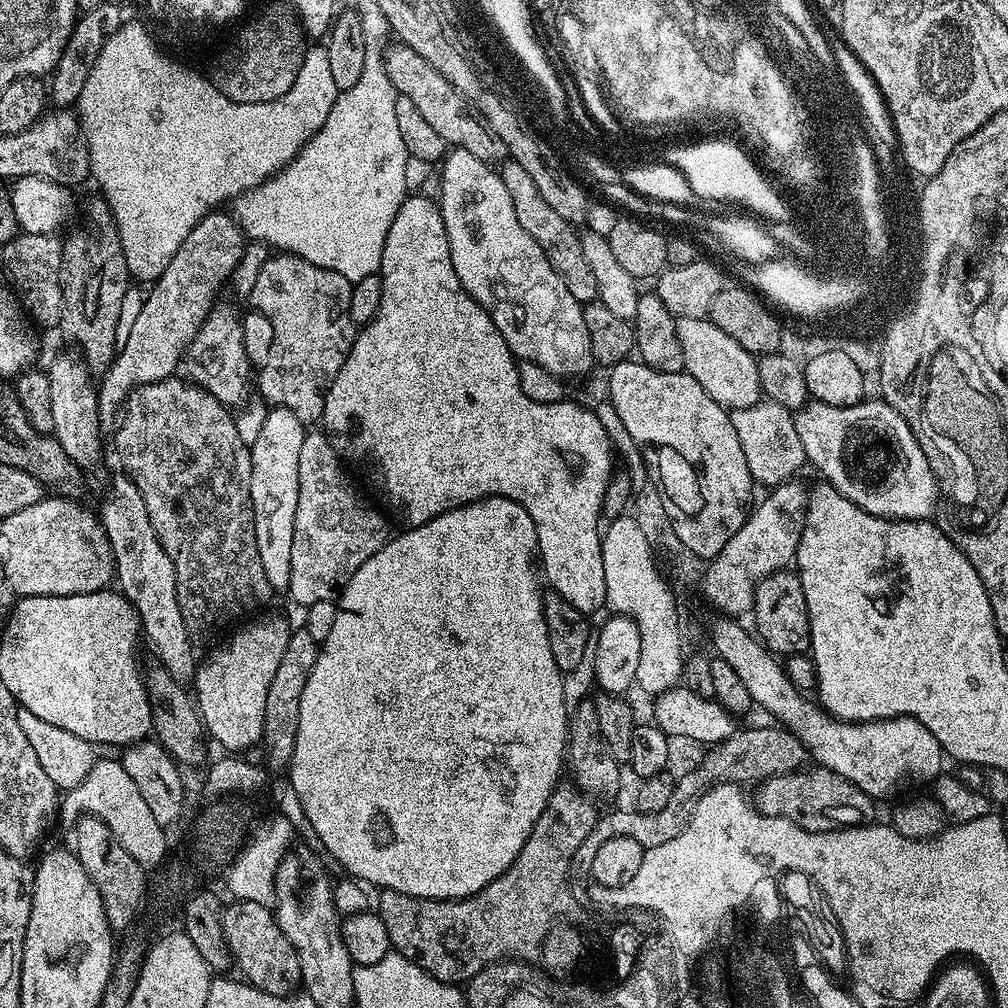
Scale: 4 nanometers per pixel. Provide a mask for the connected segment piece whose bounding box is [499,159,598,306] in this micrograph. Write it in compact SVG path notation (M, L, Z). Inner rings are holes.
M509 159L499 169L502 182L506 182L506 190L510 194L510 202L514 202L514 214L518 214L518 222L542 246L550 266L562 278L566 290L574 294L574 298L580 305L592 303L596 299L597 284L594 282L594 273L590 271L590 266L586 266L586 257L582 255L582 246L580 245L580 236L573 225L566 222L566 218L560 217L550 205L542 199L542 194L538 186L534 186L534 178L518 166L518 162Z

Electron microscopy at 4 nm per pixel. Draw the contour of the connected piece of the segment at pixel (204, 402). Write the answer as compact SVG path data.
M176 379L159 380L153 384L141 384L140 387L133 388L131 394L128 395L128 401L124 403L118 427L115 429L117 430L116 452L120 455L121 466L124 467L121 469L132 479L134 486L138 486L142 494L142 502L146 502L146 514L150 514L150 522L158 534L158 542L162 542L170 562L174 562L174 574L178 586L178 606L182 610L182 622L186 622L186 630L193 642L200 642L200 640L208 640L211 636L218 635L223 628L231 629L237 622L251 617L253 615L251 612L255 608L262 607L271 596L274 596L274 589L266 578L266 570L262 570L262 558L258 558L258 542L254 538L254 510L250 498L252 449L246 442L242 442L241 435L238 434L236 417L224 404L218 402L206 389L198 387L187 379Z

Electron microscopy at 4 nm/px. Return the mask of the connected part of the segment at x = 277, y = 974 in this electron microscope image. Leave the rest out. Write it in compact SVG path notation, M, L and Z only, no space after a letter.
M242 900L229 903L224 910L224 933L235 967L240 967L239 975L252 987L275 996L293 995L301 987L298 954L276 925L271 907Z

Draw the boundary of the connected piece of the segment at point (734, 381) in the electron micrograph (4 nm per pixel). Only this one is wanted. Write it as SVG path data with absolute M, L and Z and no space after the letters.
M679 318L676 322L678 342L682 342L684 355L684 371L689 372L718 402L726 409L745 408L754 406L762 398L762 385L760 383L760 364L753 353L747 352L726 330L718 330L718 326L711 319L705 318Z

